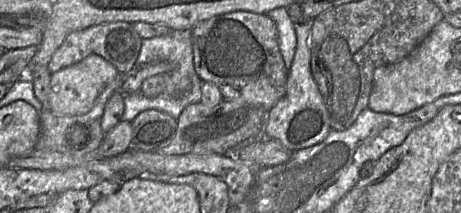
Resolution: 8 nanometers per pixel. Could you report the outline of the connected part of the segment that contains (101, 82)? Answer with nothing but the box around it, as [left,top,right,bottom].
[47,54,118,116]

